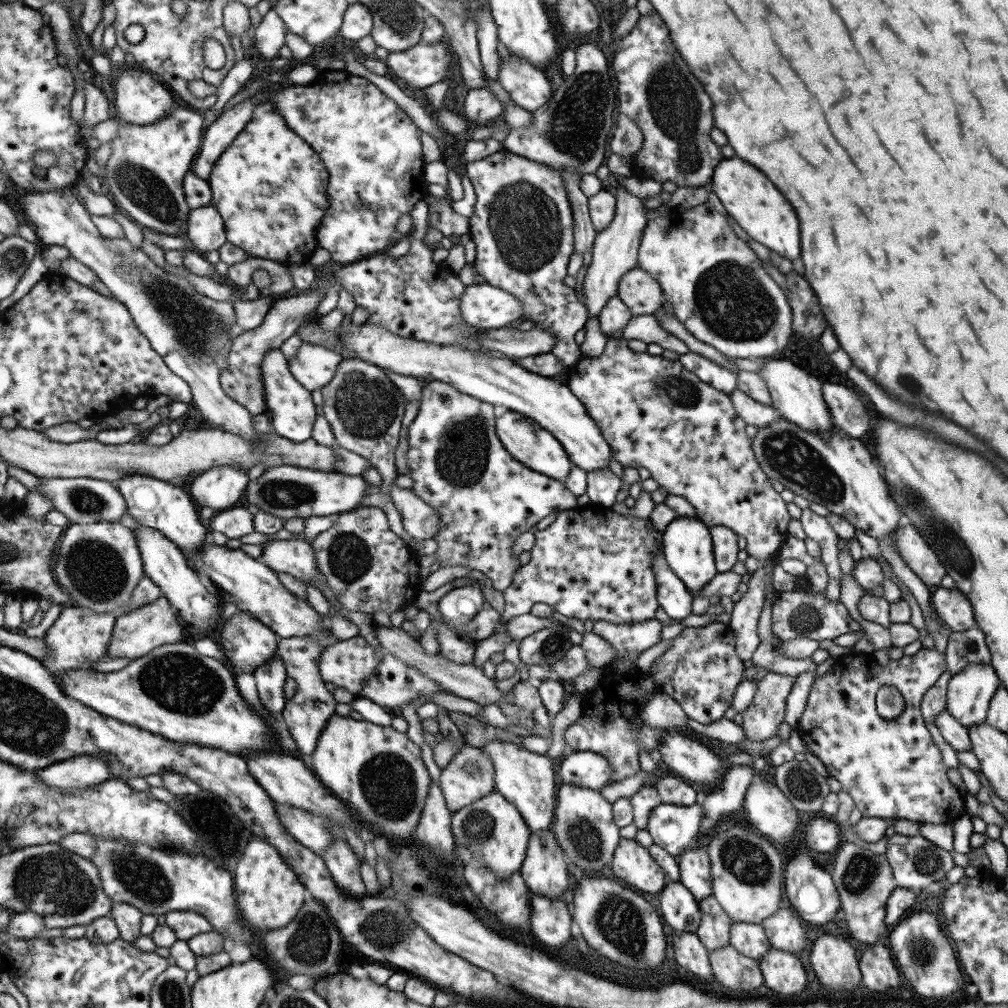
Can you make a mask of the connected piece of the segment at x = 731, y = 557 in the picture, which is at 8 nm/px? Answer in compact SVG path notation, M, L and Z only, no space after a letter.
M718 525L709 527L709 536L717 573L728 572L737 562L736 555L739 551L736 544L737 535L725 526Z

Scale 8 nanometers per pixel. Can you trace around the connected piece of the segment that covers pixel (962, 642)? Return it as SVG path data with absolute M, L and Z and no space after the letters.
M977 626L961 632L946 632L946 637L944 658L950 676L967 664L989 665L989 650L985 645L983 633Z

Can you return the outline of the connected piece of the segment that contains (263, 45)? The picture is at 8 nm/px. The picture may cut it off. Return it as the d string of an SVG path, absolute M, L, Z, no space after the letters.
M270 8L254 29L254 47L258 54L268 59L277 58L279 49L285 43L284 32L287 28L276 12Z

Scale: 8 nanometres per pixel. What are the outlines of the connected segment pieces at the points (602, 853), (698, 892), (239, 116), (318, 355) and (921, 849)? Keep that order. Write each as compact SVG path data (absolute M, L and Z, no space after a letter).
M560 783L558 787L549 830L559 848L575 866L586 872L601 870L605 864L609 865L612 861L614 848L620 839L618 826L612 817L612 804L594 789L567 783Z
M689 846L678 854L677 861L678 880L697 901L712 894L708 854L703 849Z
M239 102L231 109L223 111L216 119L211 119L205 126L200 138L199 150L193 162L193 175L201 180L207 180L214 162L219 158L234 136L247 123L251 114L251 102Z
M302 343L298 353L287 360L289 372L297 382L308 390L320 390L335 374L342 356L319 345Z
M895 833L888 839L883 855L889 863L895 886L914 891L925 889L931 882L945 878L947 871L954 866L949 852L941 850L921 835L903 836Z

